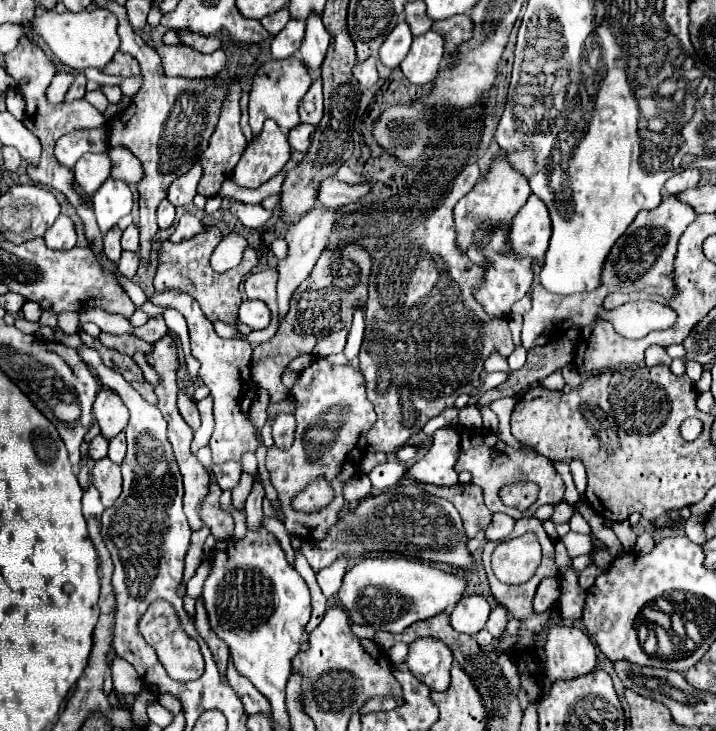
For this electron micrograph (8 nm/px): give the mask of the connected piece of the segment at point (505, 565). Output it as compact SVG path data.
M530 533L501 542L492 553L492 569L500 581L522 585L536 573L540 559L540 543Z

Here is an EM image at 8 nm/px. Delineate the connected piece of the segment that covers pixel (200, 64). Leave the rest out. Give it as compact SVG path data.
M162 45L158 55L164 65L166 75L182 77L214 77L224 69L226 55L224 51L200 53L194 47L184 45Z

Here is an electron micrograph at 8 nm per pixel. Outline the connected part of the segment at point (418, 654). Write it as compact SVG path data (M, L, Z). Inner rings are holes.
M416 639L406 657L412 675L432 691L446 691L450 687L452 661L452 651L438 639Z

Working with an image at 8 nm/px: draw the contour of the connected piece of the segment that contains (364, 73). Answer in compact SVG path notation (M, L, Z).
M368 57L364 63L356 63L354 67L354 77L360 81L364 87L372 87L378 81L378 71L376 71L376 57Z

